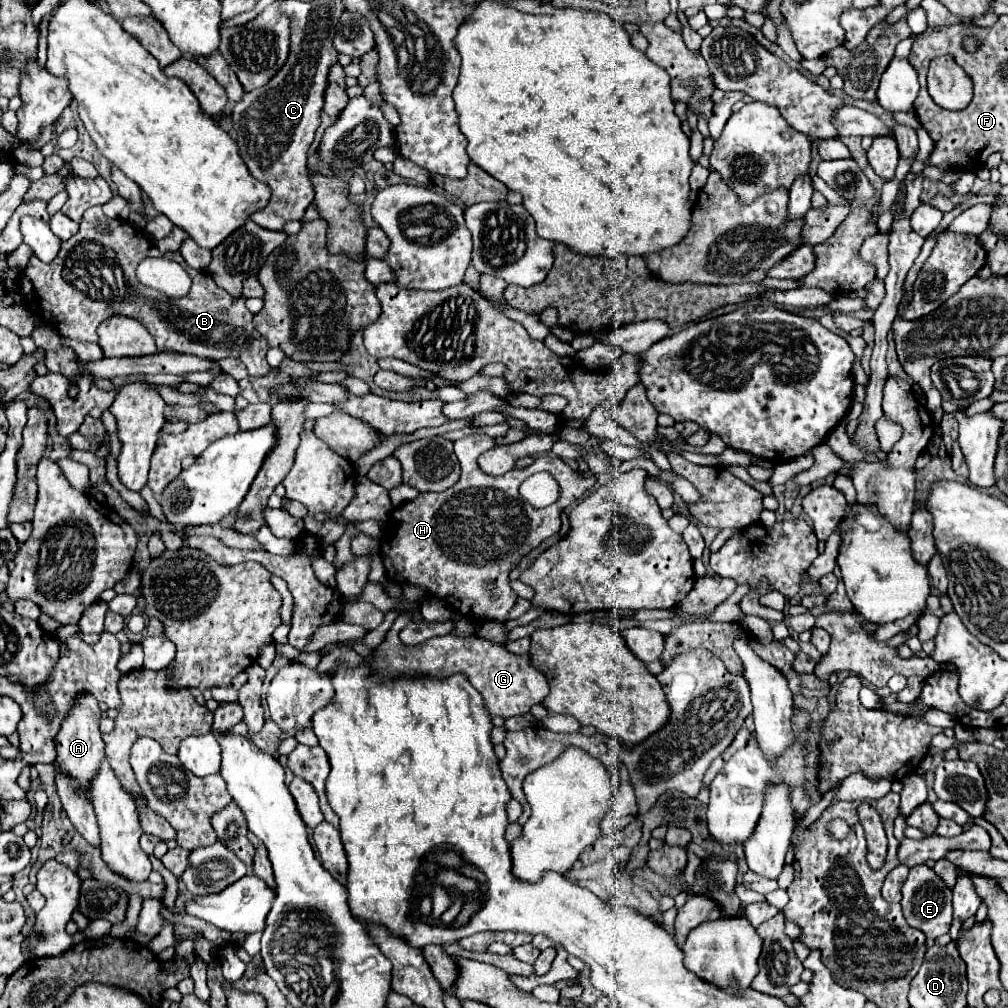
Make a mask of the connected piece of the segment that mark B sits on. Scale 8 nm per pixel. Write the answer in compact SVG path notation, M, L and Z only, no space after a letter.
M102 206L84 212L78 234L62 242L62 248L52 262L46 264L36 256L30 258L22 272L20 292L34 314L56 326L66 338L82 342L98 342L98 324L114 314L122 314L142 322L154 336L160 352L188 352L208 360L234 356L246 364L250 376L268 374L272 370L266 362L266 338L254 330L252 314L244 306L244 298L234 298L218 288L208 272L190 268L180 252L170 252L170 260L182 264L190 274L190 292L182 298L158 294L138 282L136 266L152 254L160 256L160 250L156 246L152 248L146 234L140 228L134 228L128 220L112 220L112 234L96 232L96 220L106 220Z

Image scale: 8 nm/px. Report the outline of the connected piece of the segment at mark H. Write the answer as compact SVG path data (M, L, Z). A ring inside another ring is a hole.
M482 434L454 442L454 454L460 462L458 482L444 492L420 494L420 498L396 508L382 536L382 558L390 578L400 586L418 586L448 602L462 616L504 624L510 608L518 600L510 588L510 570L542 540L558 534L566 500L578 500L597 479L594 475L583 477L578 471L572 472L560 458L550 456L536 458L534 464L524 470L510 470L504 476L492 478L476 466L476 458L494 446L494 440ZM540 470L549 471L560 487L560 500L544 510L536 510L518 492L520 484ZM486 580L492 580L496 586L494 598L484 590Z

